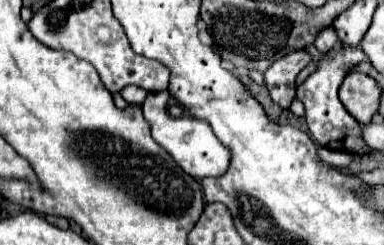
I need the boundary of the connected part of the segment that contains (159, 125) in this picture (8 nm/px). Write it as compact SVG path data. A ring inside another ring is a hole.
M168 90L149 92L142 104L144 118L151 124L153 140L167 150L173 160L193 178L201 180L205 176L221 176L229 166L229 150L217 140L211 126L197 118L173 118L166 112L166 104L171 95Z

